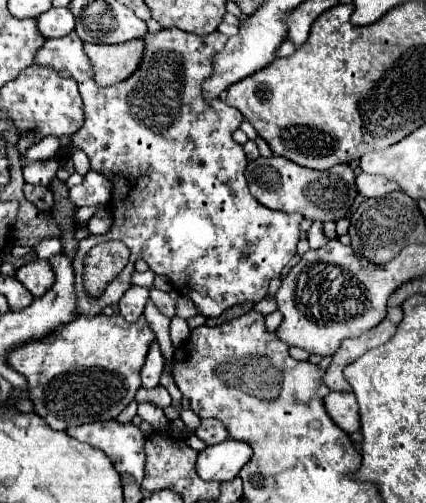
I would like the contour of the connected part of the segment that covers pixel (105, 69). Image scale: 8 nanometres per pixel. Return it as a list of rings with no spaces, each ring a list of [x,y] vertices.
[[[135,39],[131,43],[121,45],[89,45],[85,43],[85,53],[93,63],[95,81],[99,85],[115,85],[123,79],[129,79],[143,57],[145,43],[143,39]]]

